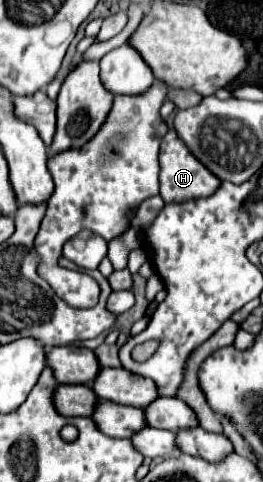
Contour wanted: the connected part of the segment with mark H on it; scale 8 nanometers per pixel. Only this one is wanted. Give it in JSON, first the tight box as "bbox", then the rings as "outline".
{"bbox":[160,129,222,203],"outline":[[[170,129],[162,141],[160,147],[160,197],[164,199],[164,203],[184,203],[190,199],[204,199],[214,195],[222,181],[210,173],[208,167],[204,167],[194,155],[192,151],[186,147],[186,143],[178,137],[178,133],[174,129]]]}

